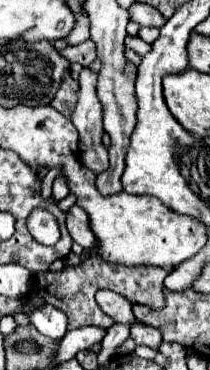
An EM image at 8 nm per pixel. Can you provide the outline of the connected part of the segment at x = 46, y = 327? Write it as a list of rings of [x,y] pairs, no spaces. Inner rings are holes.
[[[44,307],[38,309],[36,313],[30,315],[32,325],[46,337],[50,339],[62,339],[66,335],[66,325],[68,325],[68,317],[64,311],[56,309],[56,307]]]

